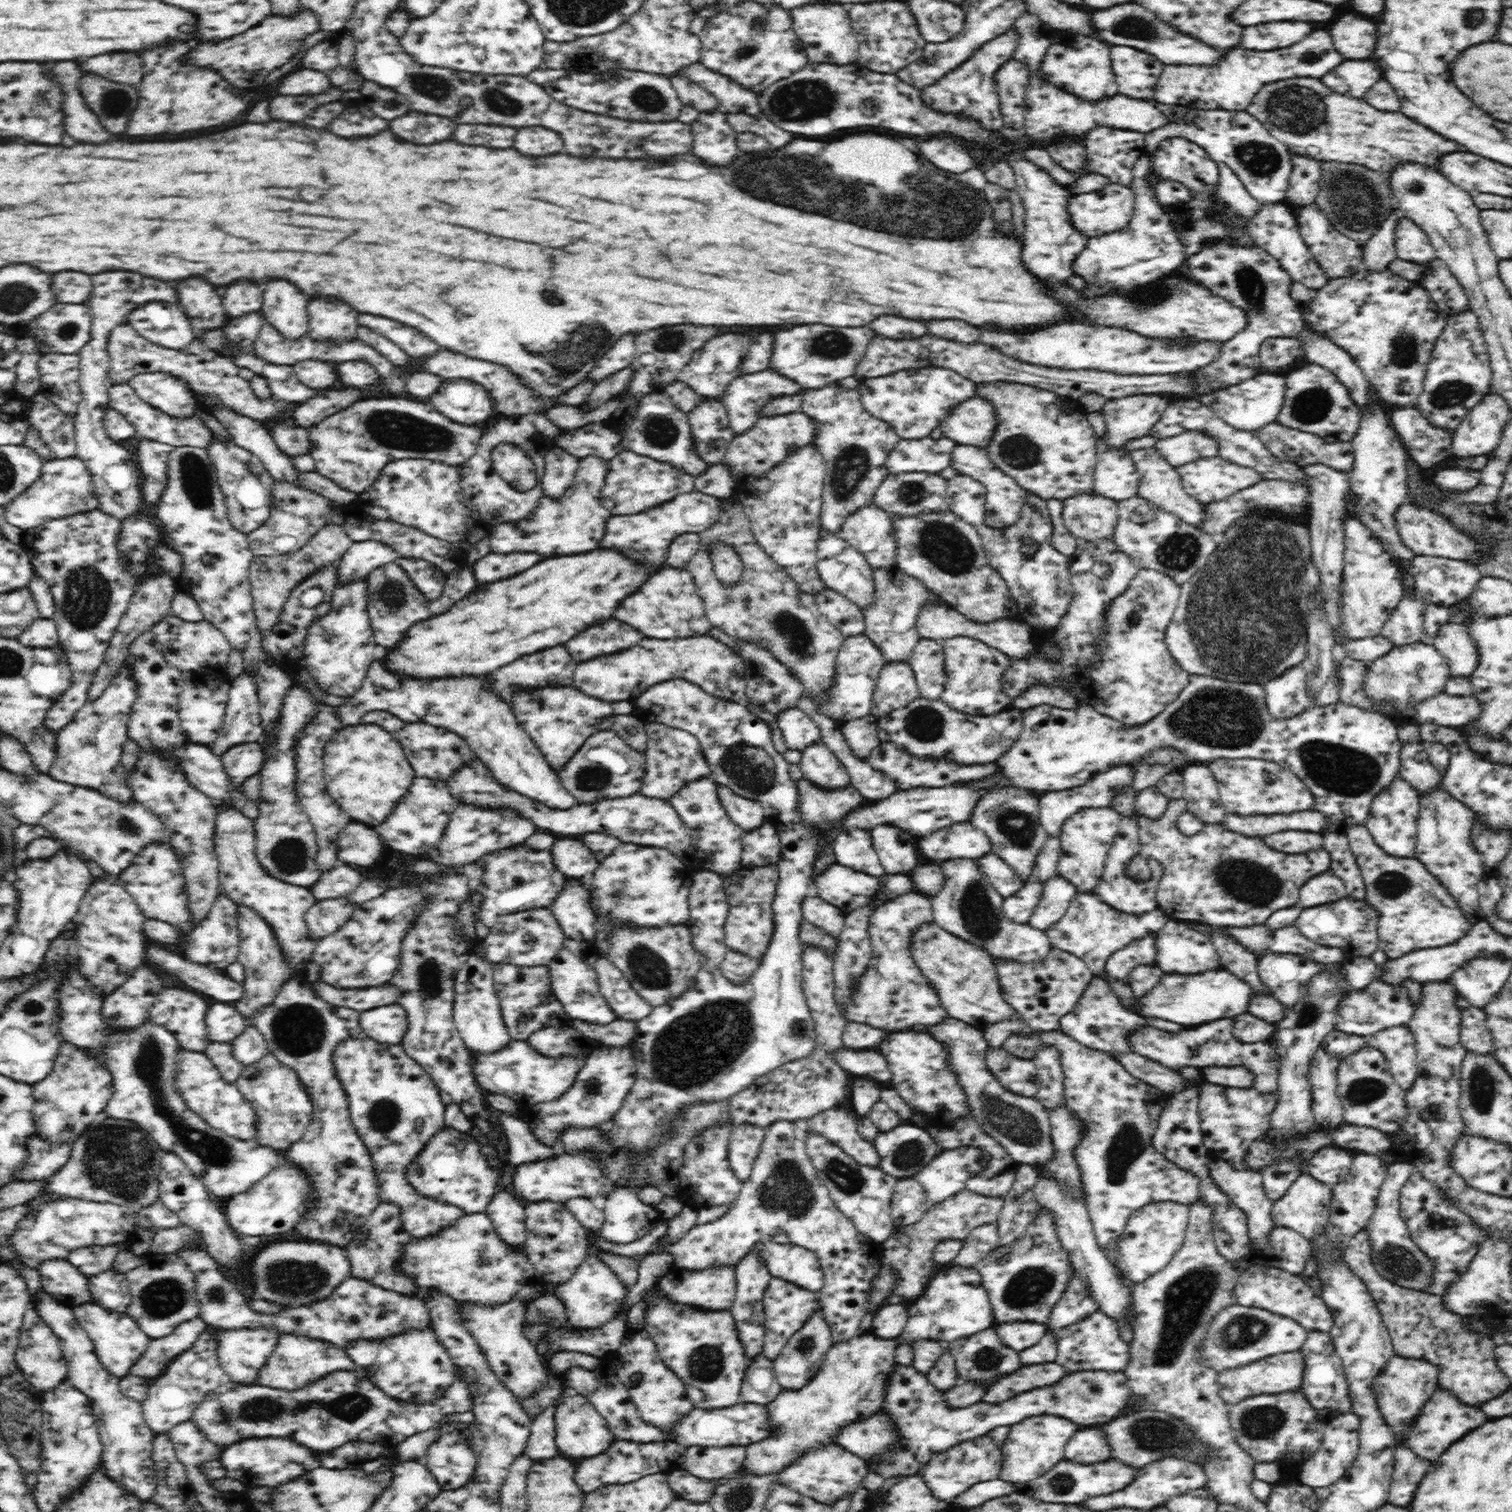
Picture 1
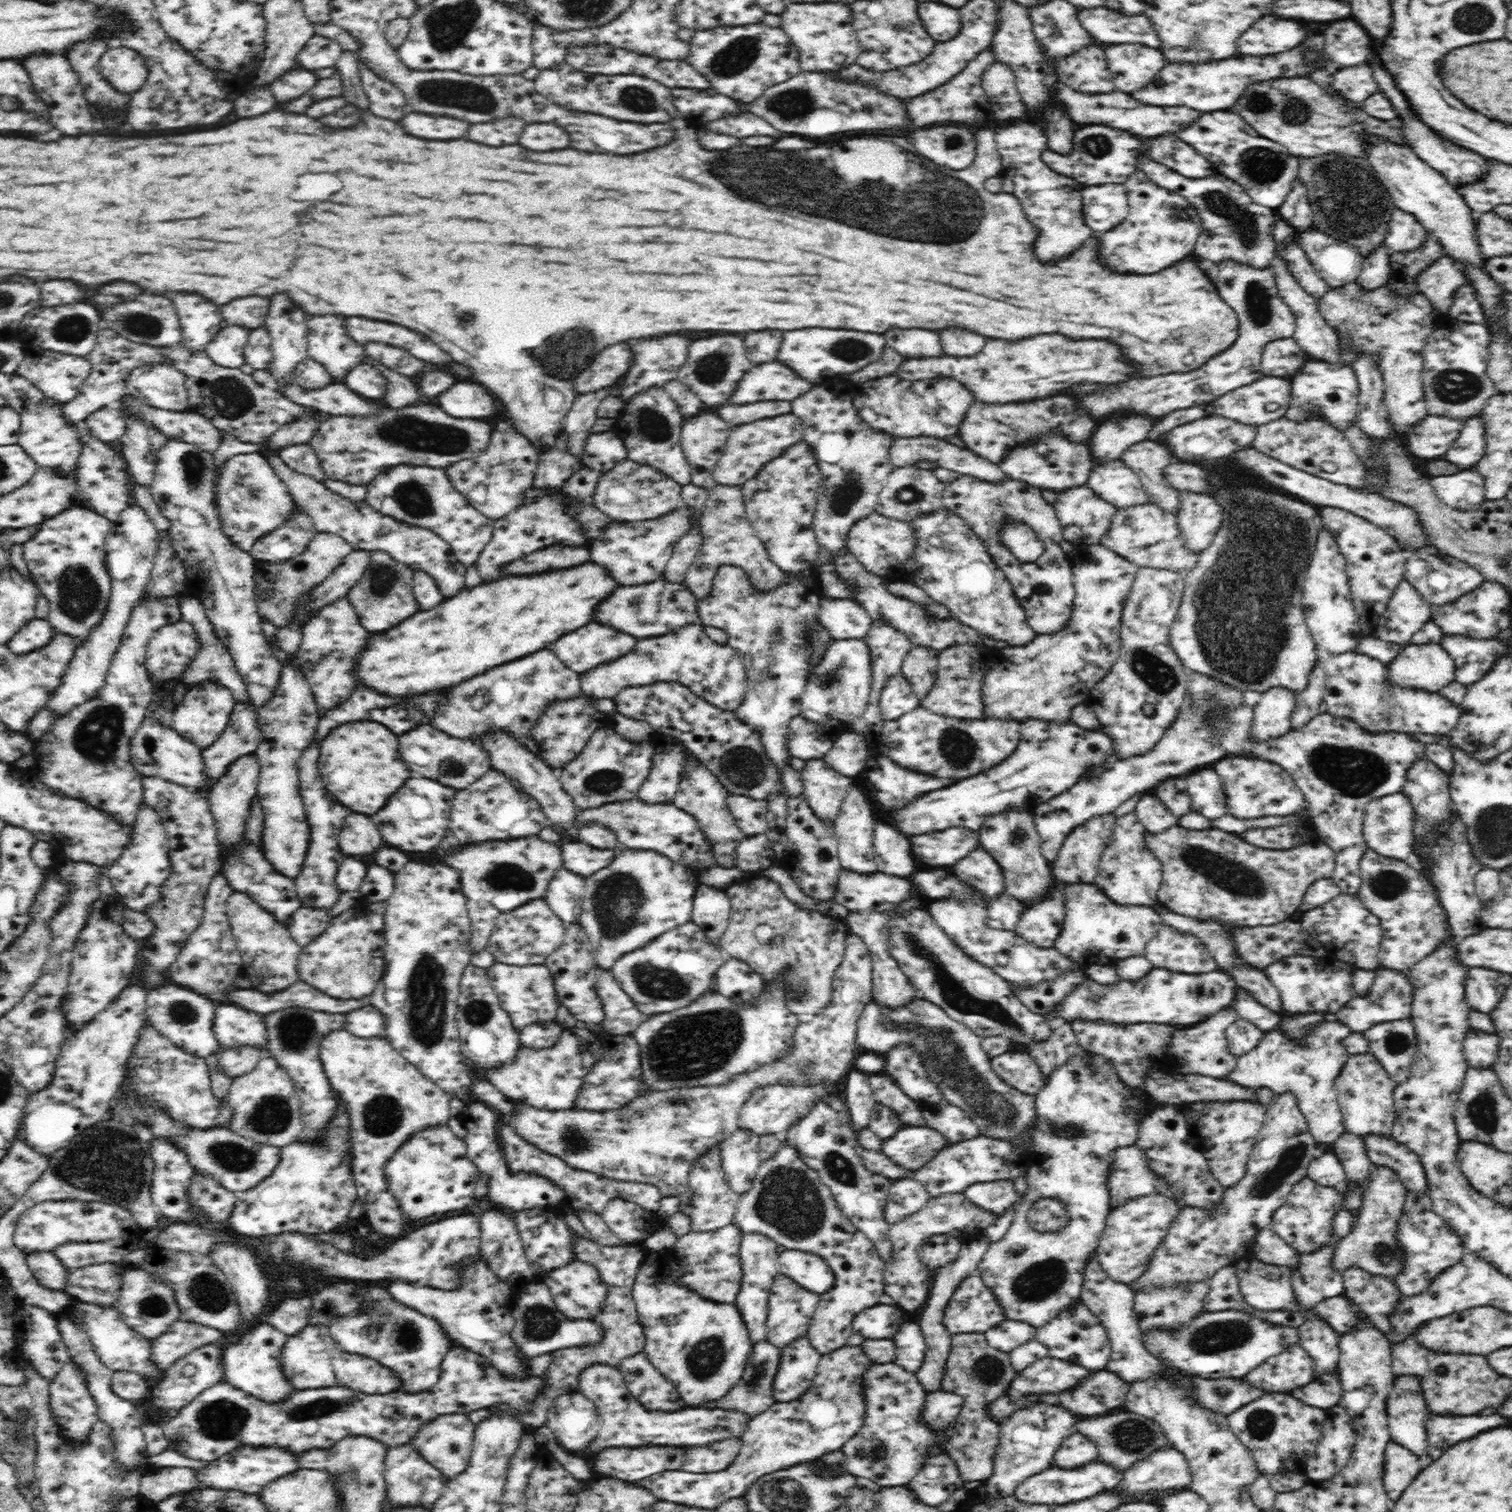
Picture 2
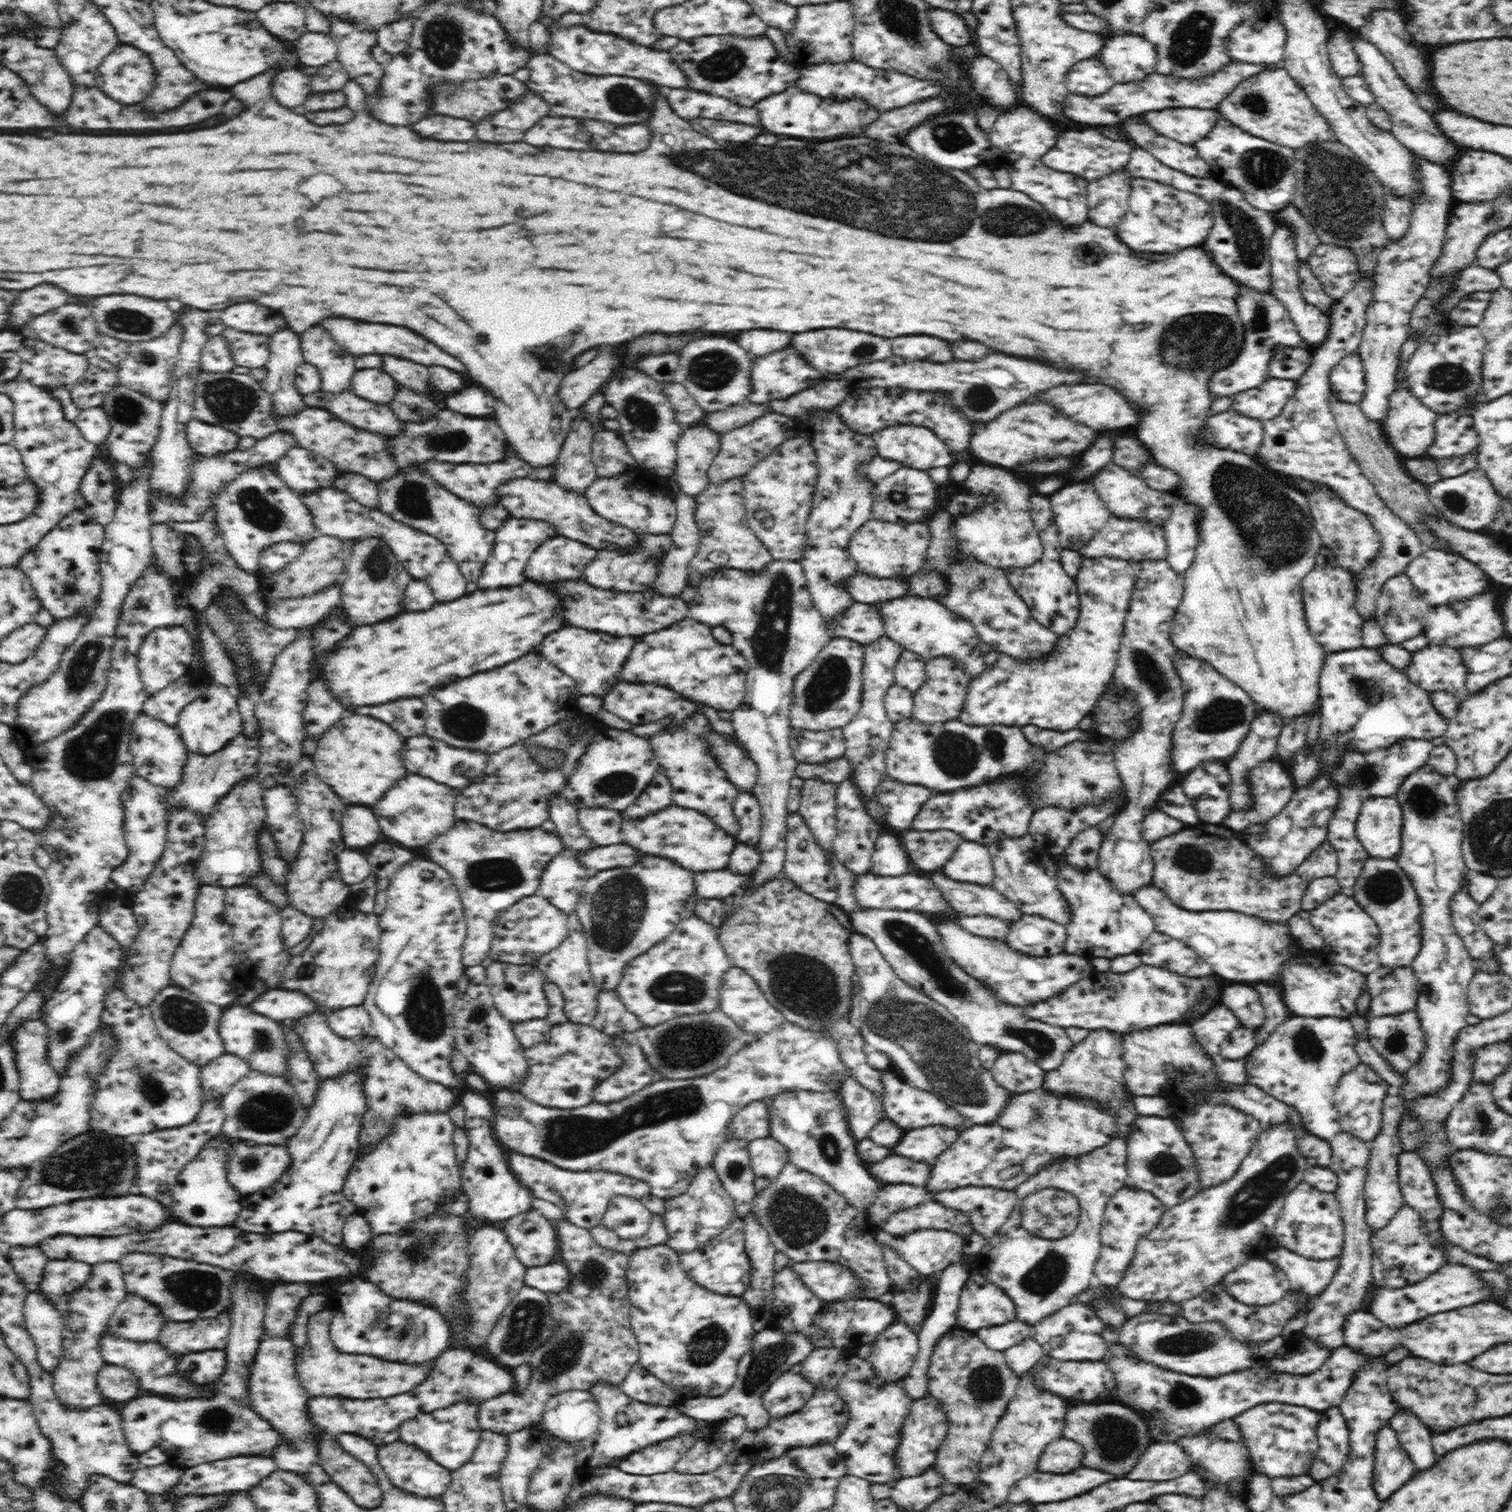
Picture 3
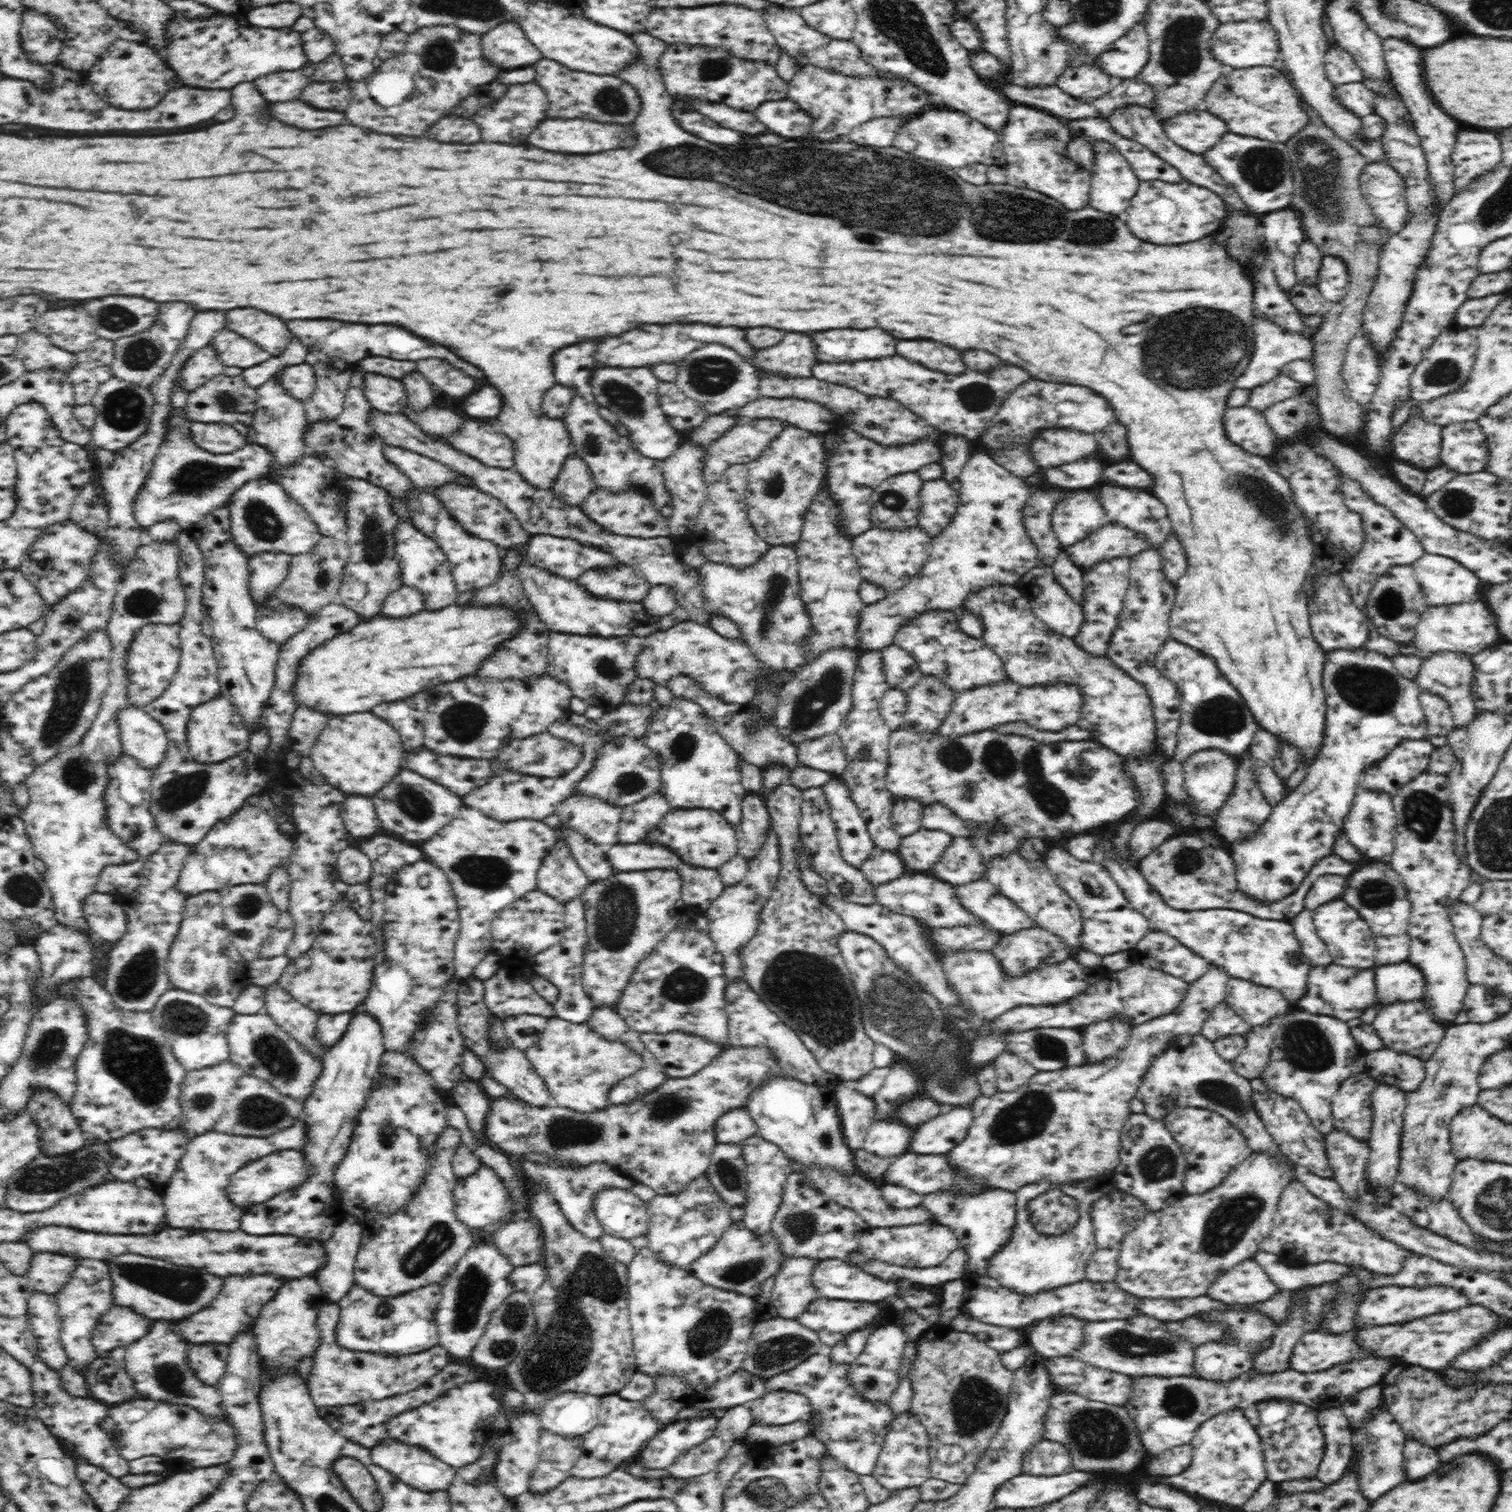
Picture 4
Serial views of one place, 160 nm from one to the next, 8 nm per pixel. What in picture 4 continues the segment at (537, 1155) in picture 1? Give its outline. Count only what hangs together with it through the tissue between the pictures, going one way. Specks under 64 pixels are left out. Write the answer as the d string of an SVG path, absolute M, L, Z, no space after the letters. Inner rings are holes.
M527 1160L522 1161L521 1166L524 1177L530 1178L535 1186L548 1188L556 1202L558 1202L561 1212L564 1213L573 1228L596 1242L605 1233L600 1221L597 1219L597 1215L594 1213L594 1196L600 1192L600 1189L624 1188L631 1190L632 1186L635 1185L635 1181L630 1177L604 1162L592 1162L590 1166L582 1167L576 1171L560 1167L536 1165Z

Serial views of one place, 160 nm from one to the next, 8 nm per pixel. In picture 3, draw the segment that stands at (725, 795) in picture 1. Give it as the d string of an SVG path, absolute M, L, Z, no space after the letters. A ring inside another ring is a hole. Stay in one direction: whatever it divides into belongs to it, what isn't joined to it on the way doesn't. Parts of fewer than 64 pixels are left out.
M740 791L734 798L733 811L739 823L737 842L757 846L761 836L761 806L751 791Z

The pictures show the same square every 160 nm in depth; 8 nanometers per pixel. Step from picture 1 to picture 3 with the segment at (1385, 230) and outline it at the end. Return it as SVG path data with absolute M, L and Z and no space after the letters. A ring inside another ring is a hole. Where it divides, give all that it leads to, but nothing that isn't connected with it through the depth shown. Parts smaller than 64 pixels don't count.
M1375 276L1360 278L1346 296L1338 300L1329 312L1331 327L1328 339L1312 356L1308 370L1297 380L1296 392L1286 406L1274 418L1263 421L1264 440L1256 452L1256 460L1272 468L1274 472L1304 476L1306 481L1320 483L1339 494L1350 507L1364 513L1380 537L1380 550L1357 576L1356 610L1365 620L1372 620L1376 611L1376 600L1384 582L1400 575L1414 558L1420 556L1425 547L1416 531L1390 510L1376 493L1375 487L1362 472L1359 463L1346 448L1329 407L1331 392L1330 370L1345 356L1358 350L1363 338L1365 312L1372 300Z

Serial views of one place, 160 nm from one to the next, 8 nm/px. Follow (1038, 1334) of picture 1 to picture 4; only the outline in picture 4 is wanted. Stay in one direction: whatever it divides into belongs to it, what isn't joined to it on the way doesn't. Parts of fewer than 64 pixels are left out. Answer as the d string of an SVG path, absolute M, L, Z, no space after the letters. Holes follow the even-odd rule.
M966 1313L958 1314L949 1324L958 1332L973 1334L977 1339L985 1342L999 1353L1012 1350L1012 1348L1020 1346L1020 1342L1024 1342L1020 1330L1014 1330L1014 1328L1004 1326L982 1324L982 1322L976 1322L976 1320L968 1318L968 1315Z

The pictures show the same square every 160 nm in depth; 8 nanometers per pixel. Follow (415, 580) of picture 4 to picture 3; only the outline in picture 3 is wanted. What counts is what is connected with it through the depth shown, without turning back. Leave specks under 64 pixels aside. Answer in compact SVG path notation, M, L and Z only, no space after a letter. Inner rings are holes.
M334 487L302 494L301 499L312 515L312 522L318 534L335 536L351 542L374 538L380 544L390 547L399 564L404 568L404 576L426 580L425 583L436 596L436 602L452 602L466 594L466 579L458 570L458 563L452 560L447 546L437 538L402 521L394 520L379 509L370 510L352 500L348 493L336 490Z

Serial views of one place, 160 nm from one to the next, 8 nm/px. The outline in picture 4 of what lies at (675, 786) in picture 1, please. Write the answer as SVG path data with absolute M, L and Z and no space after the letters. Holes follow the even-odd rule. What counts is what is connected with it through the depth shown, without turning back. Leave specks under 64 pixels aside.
M660 791L640 802L623 807L618 842L620 844L642 842L648 836L648 832L654 826L658 826L664 814L668 814L670 810L668 801Z

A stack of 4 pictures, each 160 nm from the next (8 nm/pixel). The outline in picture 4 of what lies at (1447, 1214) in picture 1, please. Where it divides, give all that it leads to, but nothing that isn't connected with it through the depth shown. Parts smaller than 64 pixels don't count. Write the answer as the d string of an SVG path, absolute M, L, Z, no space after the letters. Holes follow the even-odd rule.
M1299 1181L1284 1188L1278 1210L1272 1219L1270 1236L1260 1242L1260 1251L1270 1252L1291 1267L1336 1262L1365 1268L1376 1275L1391 1275L1402 1268L1404 1259L1414 1252L1370 1231L1362 1223L1316 1198Z

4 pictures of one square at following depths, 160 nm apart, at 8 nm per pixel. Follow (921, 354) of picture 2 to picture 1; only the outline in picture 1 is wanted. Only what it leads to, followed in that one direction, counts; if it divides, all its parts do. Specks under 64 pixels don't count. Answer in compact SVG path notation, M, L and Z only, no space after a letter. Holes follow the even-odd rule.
M886 316L886 318L876 318L870 326L876 330L876 334L884 338L894 338L894 340L912 340L912 338L922 338L928 334L928 328L924 322L918 320L908 320L908 318L896 318L896 316Z

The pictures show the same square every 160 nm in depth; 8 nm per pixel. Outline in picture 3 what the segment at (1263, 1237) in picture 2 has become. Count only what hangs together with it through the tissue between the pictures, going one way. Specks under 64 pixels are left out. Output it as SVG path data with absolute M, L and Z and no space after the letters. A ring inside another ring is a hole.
M1386 1095L1383 1098L1383 1107L1381 1110L1381 1129L1374 1140L1368 1142L1370 1147L1370 1158L1368 1161L1368 1172L1366 1174L1364 1197L1366 1204L1366 1222L1371 1233L1379 1233L1386 1228L1386 1225L1399 1209L1404 1206L1404 1198L1400 1190L1398 1156L1404 1151L1402 1148L1402 1139L1398 1134L1400 1120L1404 1116L1407 1103L1400 1095ZM1287 1248L1268 1251L1263 1258L1280 1267L1288 1277L1291 1290L1307 1296L1318 1296L1334 1278L1339 1267L1339 1257L1330 1260L1312 1260Z

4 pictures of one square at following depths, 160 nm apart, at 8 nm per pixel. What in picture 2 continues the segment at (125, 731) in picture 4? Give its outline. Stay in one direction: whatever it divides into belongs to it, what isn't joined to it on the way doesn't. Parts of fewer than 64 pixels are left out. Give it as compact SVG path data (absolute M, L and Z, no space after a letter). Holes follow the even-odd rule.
M146 718L130 740L131 765L143 777L158 777L186 786L191 790L210 790L209 778L204 772L203 750L171 727L163 726L154 718Z

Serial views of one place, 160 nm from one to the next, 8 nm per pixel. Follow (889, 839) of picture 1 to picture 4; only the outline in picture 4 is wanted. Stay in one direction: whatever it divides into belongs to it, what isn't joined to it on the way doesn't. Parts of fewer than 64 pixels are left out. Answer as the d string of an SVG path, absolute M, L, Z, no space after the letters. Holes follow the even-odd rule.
M877 846L872 849L859 869L864 873L866 880L875 886L886 884L906 874L906 866L898 858L897 851L892 852L883 848L880 850Z

